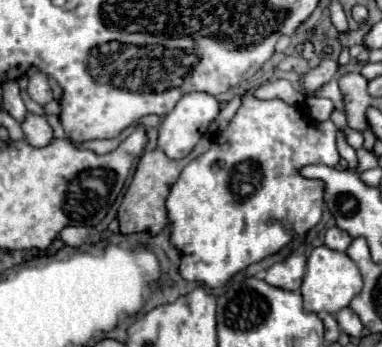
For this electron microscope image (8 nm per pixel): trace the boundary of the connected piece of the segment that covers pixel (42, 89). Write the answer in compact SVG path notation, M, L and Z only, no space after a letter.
M34 73L34 75L30 77L26 91L28 91L28 95L32 97L32 101L36 101L36 103L40 103L40 105L46 105L46 103L50 103L50 101L54 99L52 89L50 89L50 83L48 83L46 75L42 75L42 73Z

